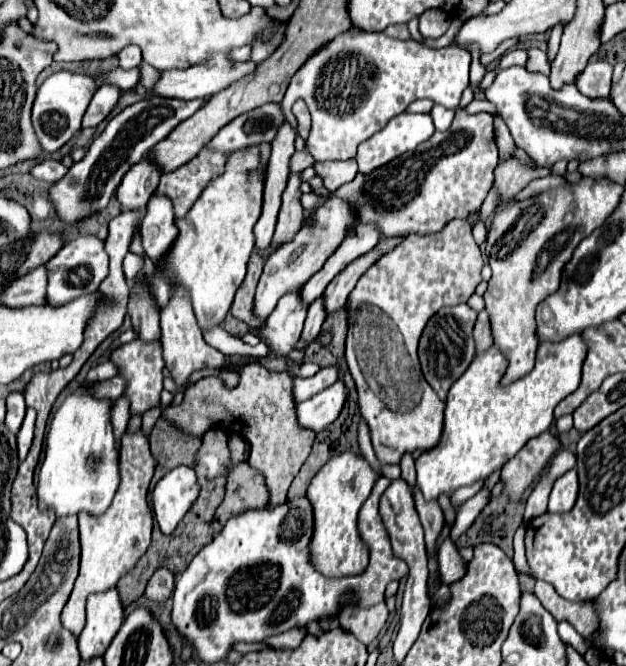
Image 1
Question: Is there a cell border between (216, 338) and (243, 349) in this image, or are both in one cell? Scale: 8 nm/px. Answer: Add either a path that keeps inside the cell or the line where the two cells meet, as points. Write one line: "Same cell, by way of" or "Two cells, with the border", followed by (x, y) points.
Same cell, by way of (230, 344)

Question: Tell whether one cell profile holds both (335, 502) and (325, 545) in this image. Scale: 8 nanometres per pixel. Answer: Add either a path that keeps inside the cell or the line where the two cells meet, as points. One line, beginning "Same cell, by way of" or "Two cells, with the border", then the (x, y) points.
Same cell, by way of (326, 524)

